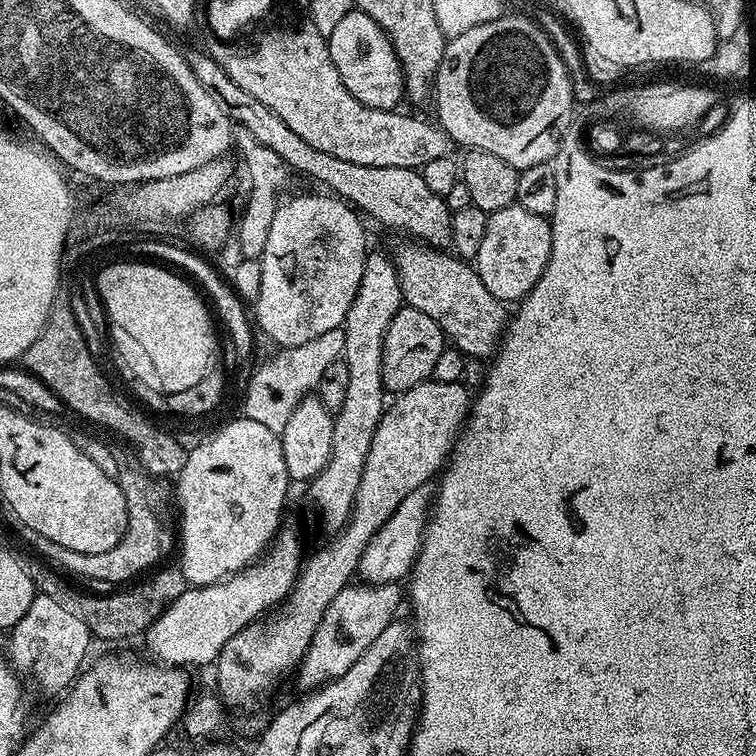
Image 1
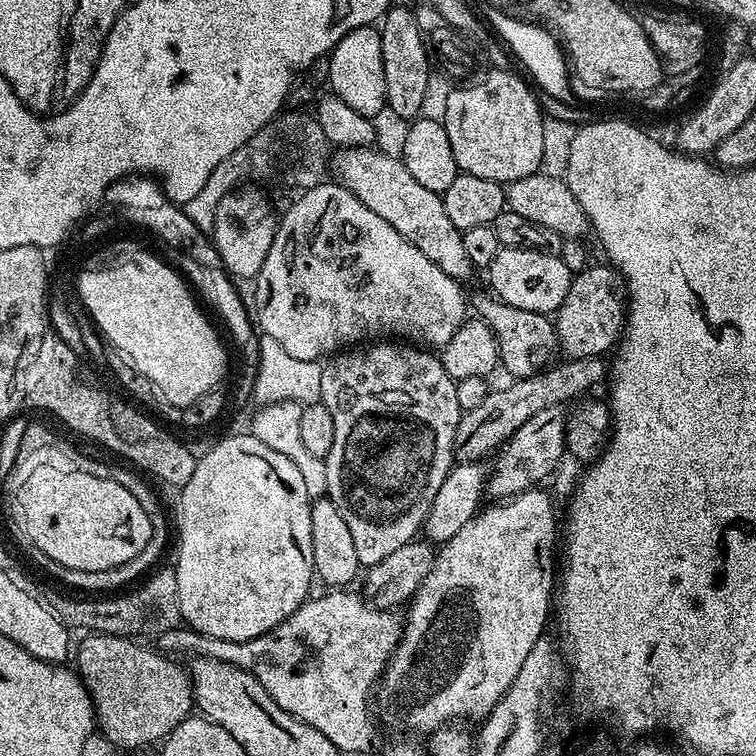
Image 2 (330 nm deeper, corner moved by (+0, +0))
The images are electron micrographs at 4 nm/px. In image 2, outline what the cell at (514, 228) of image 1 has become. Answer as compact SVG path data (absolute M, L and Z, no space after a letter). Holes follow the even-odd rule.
M500 248L498 254L494 254L494 262L490 262L490 266L486 269L488 276L488 284L493 293L499 299L504 300L510 306L518 306L518 310L534 310L545 314L555 313L563 304L567 291L570 290L573 273L566 266L566 262L562 262L559 256L551 256L545 252L538 250L522 250L521 248Z

